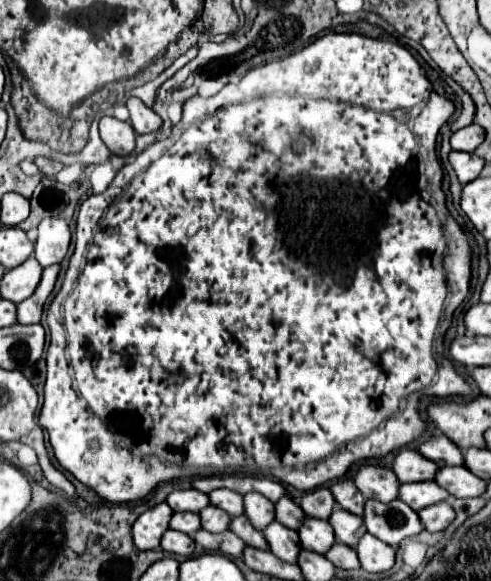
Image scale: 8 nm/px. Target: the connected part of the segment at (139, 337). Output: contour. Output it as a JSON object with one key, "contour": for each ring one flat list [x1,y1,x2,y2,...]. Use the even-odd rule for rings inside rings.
{"contour":[[328,32,328,33,327,33,327,35,323,35,323,37,319,37,319,38,318,38,318,39,316,39,316,40,315,40,315,41,313,41,313,43,311,43,311,45,309,45,309,47,305,47,305,49,303,49,303,51,298,51,298,52,296,52,296,53,291,53,291,55,287,55,287,57,281,57,281,59,273,59,273,61,271,61,271,63,264,63,264,64,263,64,263,65,261,65,261,66,259,66,259,67,254,67,254,68,253,68,253,69,250,69,250,70,249,70,249,71,248,71,248,72,247,72,247,73,246,73,246,75,245,75,245,76,244,76,244,77,243,77,243,79,242,79,242,80,241,80,241,83,237,83,237,84,228,84,228,85,225,85,225,87,223,87,223,89,222,89,222,90,221,90,221,91,219,91,219,92,218,92,218,93,217,93,217,94,216,94,216,95,213,95,213,97,199,97,199,95,195,95,195,97,191,97,191,99,189,99,189,101,187,101,187,103,185,103,185,107,183,107,183,119,181,119,181,121,179,121,179,123,177,123,177,125,175,125,175,127,173,127,173,131,172,131,172,133,171,133,171,134,170,134,170,136,169,136,169,137,168,137,168,138,167,138,167,139,165,139,165,140,162,140,162,141,156,141,156,142,155,142,155,143,153,143,153,144,152,144,152,145,150,145,150,146,149,146,149,147,148,147,148,148,147,148,147,149,145,149,145,150,144,150,144,151,143,151,143,152,142,152,142,153,140,153,140,154,139,154,139,155,138,155,138,156,137,156,137,157,136,157,136,160,135,160,135,161,134,161,134,162,133,162,133,163,129,163,129,164,126,164,126,165,125,165,125,166,124,166,124,167,123,167,123,168,122,168,122,169,121,169,121,170,120,170,120,171,119,171,119,172,118,172,118,173,117,173,117,175,116,175,116,176,115,176,115,179,113,179,113,183,111,183,111,185,109,185,109,189,107,189,107,191,105,191,105,193,101,193,101,195,91,195,91,197,87,197,87,199,85,199,85,200,84,200,84,201,83,201,83,203,81,203,81,207,79,207,79,215,77,215,77,233,75,233,75,237,77,237,77,239,75,239,75,250,74,250,74,253,73,253,73,255,72,255,72,257,71,257,71,258,70,258,70,261,69,261,69,265,68,265,68,269,67,269,67,271,66,271,66,274,67,274,67,275,65,275,65,281,63,281,63,287,61,287,61,291,59,291,59,293,57,293,57,295,55,295,55,299,53,299,53,301,51,301,51,305,49,305,49,309,47,309,47,325,49,325,49,331,51,331,51,341,49,341,49,349,47,349,47,383,45,383,45,401,43,401,43,407,41,407,41,415,39,415,39,423,41,423,41,425,43,425,43,427,45,427,45,429,47,429,47,433,49,433,49,441,51,441,51,447,53,447,53,453,55,453,55,457,57,457,57,461,59,461,59,465,61,465,61,467,63,467,63,469,67,469,67,471,69,471,69,473,73,473,73,477,75,477,75,479,77,479,77,481,81,481,81,483,83,483,83,485,87,485,87,487,91,487,91,489,95,489,95,491,97,491,97,493,99,493,99,495,101,495,101,497,103,497,103,499,107,499,107,501,111,501,111,503,127,503,127,501,139,501,139,499,143,499,143,497,145,497,145,495,147,495,147,493,149,493,149,491,151,491,151,489,153,489,153,487,155,487,155,485,157,485,157,483,159,483,159,481,163,481,163,479,169,479,169,477,171,477,171,475,169,475,169,473,167,473,167,471,165,471,165,469,167,469,167,467,169,467,169,469,171,469,171,467,173,467,173,465,181,465,181,467,215,467,215,469,243,469,243,471,251,471,251,469,253,469,253,471,257,471,257,473,263,473,263,475,271,475,271,477,275,477,275,479,277,479,277,481,283,481,283,483,289,483,289,485,293,485,293,487,295,487,295,489,299,489,299,491,311,491,311,489,315,489,315,487,317,487,317,485,321,485,321,483,325,483,325,481,333,481,333,479,337,479,337,477,341,477,341,475,343,475,343,473,345,473,345,471,347,471,347,469,349,469,349,467,351,467,351,465,353,465,353,463,355,463,355,461,359,461,359,459,369,459,369,457,383,457,383,455,387,455,387,453,391,453,391,451,394,451,394,450,396,450,396,449,399,449,399,447,403,447,403,445,405,445,405,443,409,443,409,441,413,441,413,439,417,439,417,437,419,437,419,435,421,435,421,433,423,433,423,429,425,429,425,423,423,423,423,419,422,419,422,418,421,418,421,417,420,417,420,415,419,415,419,412,418,412,418,409,417,409,417,404,418,404,418,401,419,401,419,400,420,400,420,398,421,398,421,397,422,397,422,396,423,396,423,395,422,395,422,393,431,393,431,395,437,395,437,397,438,397,438,398,439,398,439,397,449,397,449,395,455,395,455,393,469,393,469,385,468,385,468,382,467,382,467,380,466,380,466,379,464,379,464,378,462,378,462,377,461,377,461,376,459,376,459,375,454,375,454,374,453,374,453,375,450,375,450,374,441,374,441,371,440,371,440,370,438,370,438,372,439,372,439,373,438,373,438,374,439,374,439,376,437,376,437,377,436,377,436,379,437,379,437,385,431,385,431,379,433,379,433,375,435,375,435,373,437,373,437,363,435,363,435,359,433,359,433,351,431,351,431,345,433,345,433,349,434,349,434,350,441,350,441,351,434,351,434,352,435,352,435,353,441,353,441,354,444,354,444,353,443,353,443,352,444,352,444,351,443,351,443,341,444,341,444,335,445,335,445,333,446,333,446,331,447,331,447,330,448,330,448,328,449,328,449,327,450,327,450,324,451,324,451,319,452,319,452,315,453,315,453,312,454,312,454,311,455,311,455,309,456,309,456,308,457,308,457,307,459,307,459,306,460,306,460,305,461,305,461,304,462,304,462,303,463,303,463,302,464,302,464,300,465,300,465,299,466,299,466,298,467,298,467,296,468,296,468,294,469,294,469,291,470,291,470,278,471,278,471,263,470,263,470,260,471,260,471,249,470,249,470,247,469,247,469,245,468,245,468,242,467,242,467,237,466,237,466,235,465,235,465,233,464,233,464,231,463,231,463,230,462,230,462,228,461,228,461,227,460,227,460,226,459,226,459,225,458,225,458,223,457,223,457,222,456,222,456,221,455,221,455,220,454,220,454,219,453,219,453,218,452,218,452,217,451,217,451,216,450,216,450,215,448,215,448,219,447,219,447,221,451,221,451,222,452,222,452,231,449,231,449,233,447,233,447,255,445,255,445,259,443,259,443,267,441,267,441,253,443,253,443,249,445,249,445,239,443,239,443,229,441,229,441,221,439,221,439,219,437,219,437,215,435,215,435,209,433,209,433,207,431,207,431,205,429,205,429,191,427,191,427,178,428,178,428,181,429,181,429,183,441,183,441,182,442,182,442,179,443,179,443,169,442,169,442,166,441,166,441,164,440,164,440,162,439,162,439,160,438,160,438,158,437,158,437,155,436,155,436,141,437,141,437,133,439,133,439,129,441,129,441,127,443,127,443,123,447,123,447,119,449,119,449,117,451,117,451,113,453,113,453,109,455,109,455,107,453,107,453,103,451,103,451,101,449,101,449,99,445,99,445,97,439,97,439,95,437,95,437,93,435,93,435,91,433,91,433,87,431,87,431,83,429,83,429,81,427,81,427,77,425,77,425,75,423,75,423,71,421,71,421,67,419,67,419,63,417,63,417,61,415,61,415,57,413,57,413,55,411,55,411,53,409,53,409,51,407,51,407,49,405,49,405,47,401,47,401,45,397,45,397,43,389,43,389,41,377,41,377,39,369,39,369,37,363,37,363,35,357,35,357,33,337,33,337,32],[407,126,408,126,408,127,409,127,409,129,410,129,410,130,411,130,411,131,412,131,412,132,413,132,413,133,415,133,415,137,417,137,417,139,419,139,419,141,421,141,421,145,423,145,423,147,427,147,427,151,429,151,429,154,428,154,428,159,427,159,427,161,426,161,426,170,425,170,425,163,423,163,423,161,421,161,421,159,419,159,419,155,417,155,417,139,415,139,415,137,413,137,413,133,411,133,411,131,409,131,409,129,407,129],[303,173,305,173,305,205,303,205,303,189,301,189,301,181,303,181],[401,397,407,397,407,398,405,398,405,401,404,401,404,402,403,402,403,403,402,403,402,404,401,404,401,405,402,405,402,407,401,407,401,408,400,408,400,411,399,411,399,412,398,412,398,413,397,413,397,414,396,414,396,415,393,415,393,413,395,413,395,411,397,411,397,409,399,409,399,399,401,399]]}

